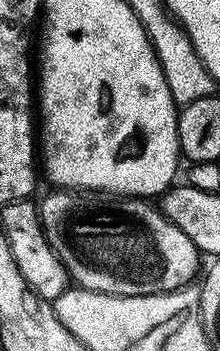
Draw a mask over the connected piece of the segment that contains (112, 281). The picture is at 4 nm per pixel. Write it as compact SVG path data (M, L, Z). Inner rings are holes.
M56 189L39 204L40 224L54 253L68 270L69 280L79 290L93 296L106 295L117 299L144 299L147 295L167 295L197 282L202 253L164 216L155 202L105 195L94 191Z

